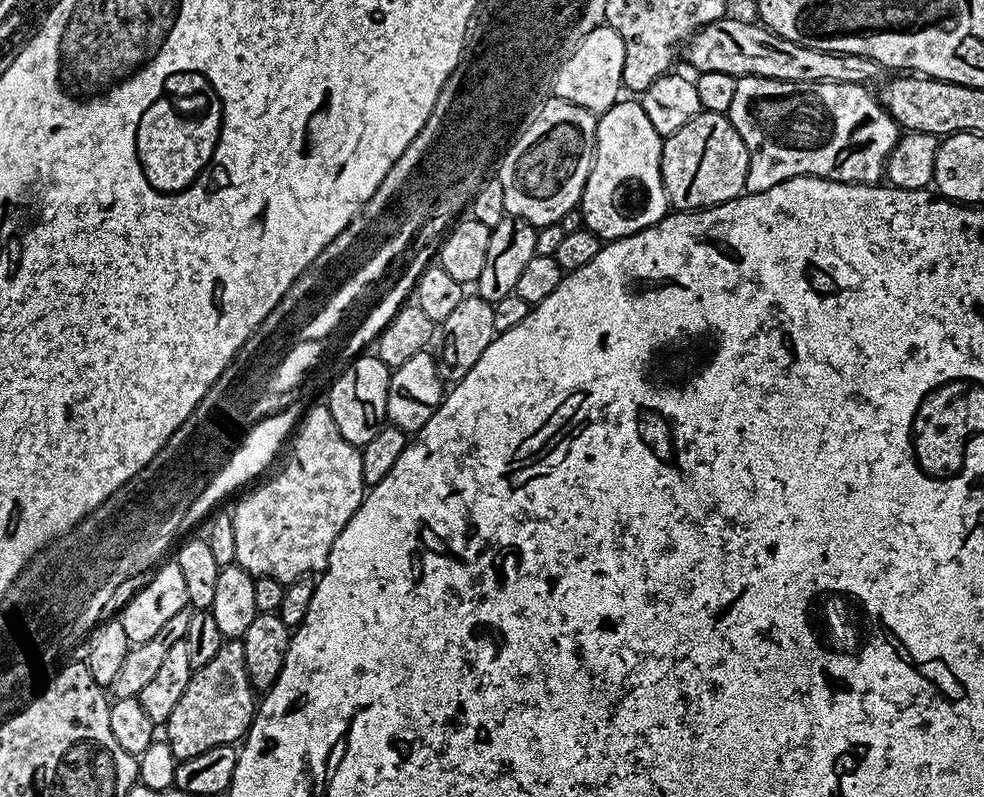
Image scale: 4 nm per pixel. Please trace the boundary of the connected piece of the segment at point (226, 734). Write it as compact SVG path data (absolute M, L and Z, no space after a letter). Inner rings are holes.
M225 639L220 645L218 654L214 654L214 658L206 662L206 666L193 671L190 686L186 686L186 694L182 694L178 706L174 706L174 710L170 713L166 725L166 731L168 731L166 739L170 750L174 750L174 758L179 762L203 754L213 746L226 746L243 741L248 734L248 728L252 725L252 717L255 716L257 707L258 700L246 674L246 650L243 639Z

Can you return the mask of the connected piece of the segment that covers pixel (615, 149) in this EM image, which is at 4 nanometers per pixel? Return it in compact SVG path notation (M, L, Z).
M621 98L614 106L599 113L596 121L596 148L592 151L590 174L586 178L586 186L580 195L578 210L584 219L584 227L589 228L601 241L621 240L624 236L634 234L643 228L654 226L662 217L669 215L668 195L662 182L660 163L662 162L662 137L650 118L646 118L646 110L642 110L639 99Z

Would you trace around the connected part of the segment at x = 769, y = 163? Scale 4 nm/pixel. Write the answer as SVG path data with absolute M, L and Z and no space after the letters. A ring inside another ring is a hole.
M742 76L737 79L734 90L734 102L730 102L730 110L726 113L728 121L738 130L742 142L748 151L748 173L744 183L744 192L761 192L770 190L770 186L778 186L787 180L795 180L797 176L817 176L820 180L837 180L843 184L879 184L885 175L884 163L888 161L890 150L894 150L897 140L902 135L902 129L896 120L888 115L888 111L880 105L875 95L868 93L863 84L835 84L822 82L811 86L787 84L781 80L767 80L761 76Z

